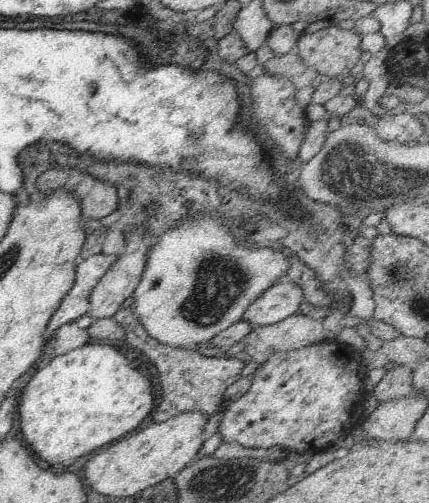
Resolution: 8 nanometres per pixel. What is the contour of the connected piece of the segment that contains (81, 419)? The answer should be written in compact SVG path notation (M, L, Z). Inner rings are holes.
M89 343L83 348L54 357L47 366L39 368L33 374L29 384L21 390L17 402L17 412L21 420L19 435L23 436L23 442L37 454L39 460L55 466L69 464L81 456L95 453L139 428L156 406L153 387L151 376L141 374L139 368L133 365L133 360L121 354L113 345Z

